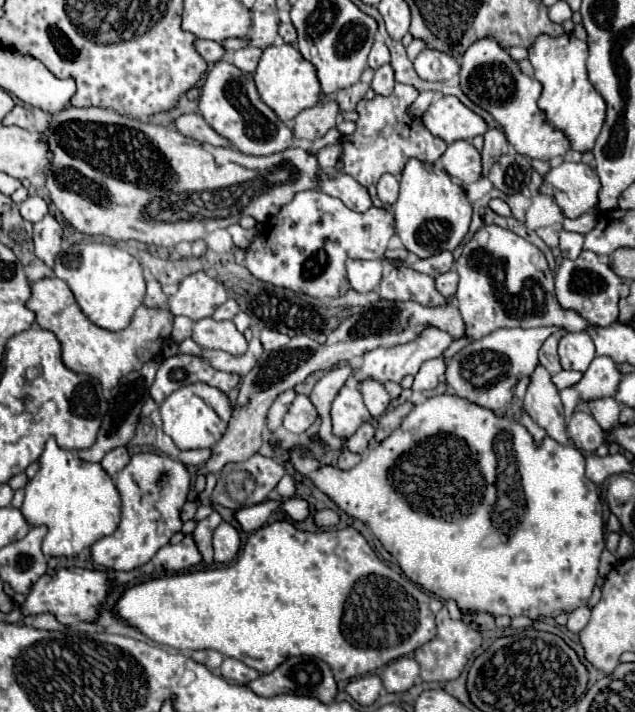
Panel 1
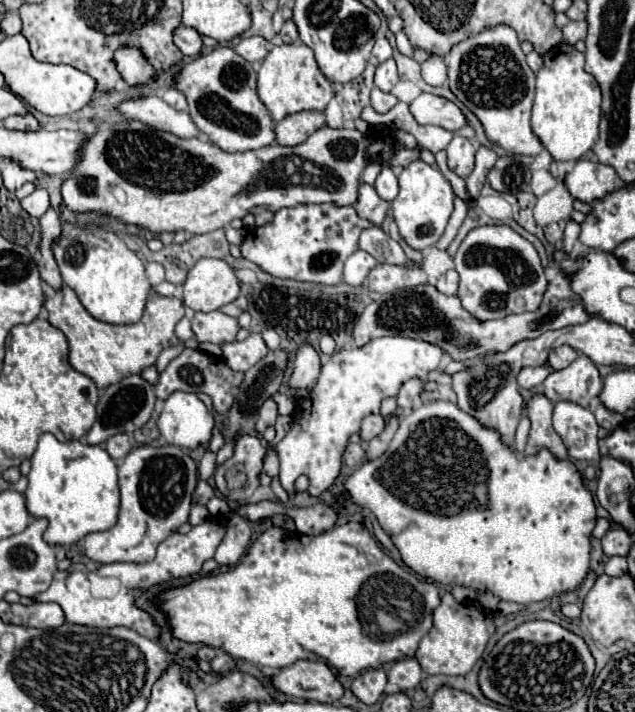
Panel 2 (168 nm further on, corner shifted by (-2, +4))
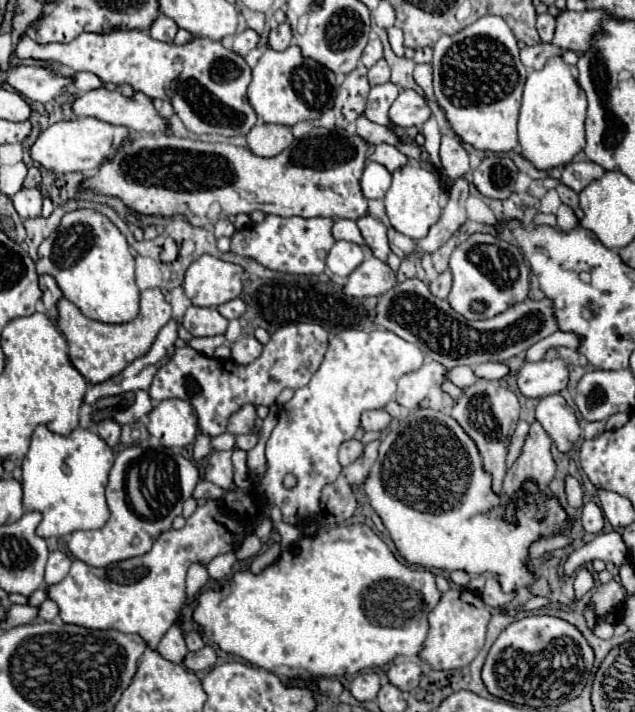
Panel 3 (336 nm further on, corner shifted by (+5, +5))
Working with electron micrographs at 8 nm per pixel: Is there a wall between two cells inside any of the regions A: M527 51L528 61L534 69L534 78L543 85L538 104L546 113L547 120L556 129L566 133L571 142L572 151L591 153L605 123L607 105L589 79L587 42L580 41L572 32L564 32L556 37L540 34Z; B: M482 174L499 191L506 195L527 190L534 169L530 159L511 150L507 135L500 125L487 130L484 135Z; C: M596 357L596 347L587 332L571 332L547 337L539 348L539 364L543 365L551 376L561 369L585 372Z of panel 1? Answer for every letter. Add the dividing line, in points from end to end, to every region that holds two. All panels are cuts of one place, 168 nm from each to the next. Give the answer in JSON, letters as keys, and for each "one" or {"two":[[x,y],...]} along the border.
{"A":"one","B":{"two":[[511,150],[504,153],[490,167],[486,176]]},"C":{"two":[[561,335],[557,341],[557,356],[562,368]]}}

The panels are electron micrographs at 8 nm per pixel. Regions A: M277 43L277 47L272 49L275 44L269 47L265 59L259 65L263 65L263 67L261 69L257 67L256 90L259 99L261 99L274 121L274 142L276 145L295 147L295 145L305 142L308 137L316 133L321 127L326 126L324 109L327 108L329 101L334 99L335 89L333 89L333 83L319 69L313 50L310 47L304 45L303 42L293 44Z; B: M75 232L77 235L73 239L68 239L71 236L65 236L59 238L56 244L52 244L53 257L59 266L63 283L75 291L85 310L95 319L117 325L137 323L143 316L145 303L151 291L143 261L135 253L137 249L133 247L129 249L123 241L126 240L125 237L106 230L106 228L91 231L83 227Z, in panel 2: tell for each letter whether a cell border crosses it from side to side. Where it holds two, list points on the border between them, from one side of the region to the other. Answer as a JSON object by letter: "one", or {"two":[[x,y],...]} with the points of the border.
{"A":{"two":[[323,112],[317,110],[294,112],[274,122]]},"B":"one"}

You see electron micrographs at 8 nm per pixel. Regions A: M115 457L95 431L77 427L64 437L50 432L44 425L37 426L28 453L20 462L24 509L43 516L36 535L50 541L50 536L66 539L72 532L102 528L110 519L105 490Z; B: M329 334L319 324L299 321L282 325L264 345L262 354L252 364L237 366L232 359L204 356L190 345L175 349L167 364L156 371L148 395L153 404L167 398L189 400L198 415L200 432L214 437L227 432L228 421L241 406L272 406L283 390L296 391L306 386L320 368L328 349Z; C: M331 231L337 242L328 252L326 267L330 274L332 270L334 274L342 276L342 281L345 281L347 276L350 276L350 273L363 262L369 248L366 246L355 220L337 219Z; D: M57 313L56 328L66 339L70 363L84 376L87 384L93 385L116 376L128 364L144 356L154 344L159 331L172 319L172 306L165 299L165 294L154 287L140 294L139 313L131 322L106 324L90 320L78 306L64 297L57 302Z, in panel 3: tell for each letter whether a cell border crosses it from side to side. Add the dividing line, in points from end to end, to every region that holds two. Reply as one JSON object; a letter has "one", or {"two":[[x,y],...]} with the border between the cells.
{"A":"one","B":"one","C":{"two":[[337,241],[339,239],[353,241],[367,252]]},"D":"one"}

